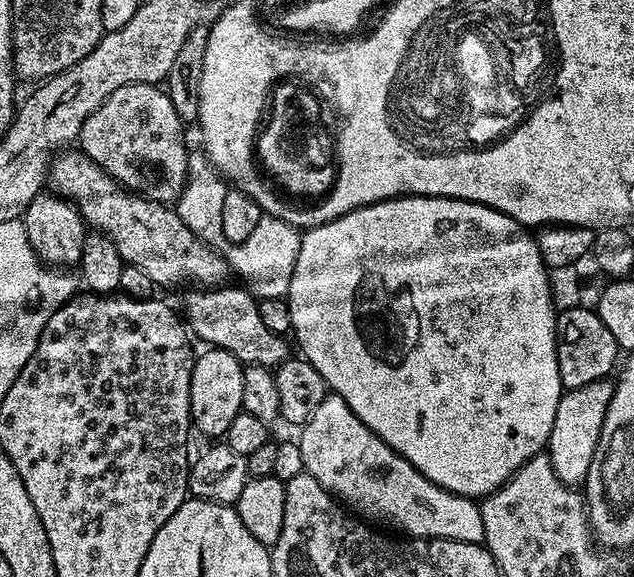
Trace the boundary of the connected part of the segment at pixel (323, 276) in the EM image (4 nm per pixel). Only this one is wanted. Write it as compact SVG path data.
M407 196L405 198L389 198L387 202L377 202L371 206L361 206L352 212L348 212L344 216L334 218L331 222L309 227L309 229L302 234L300 256L296 256L296 272L292 272L292 284L288 288L285 300L288 304L288 308L292 312L292 320L294 321L292 338L298 341L298 346L302 349L299 350L301 357L310 362L312 368L316 368L316 372L320 372L320 376L324 376L327 387L345 400L348 404L348 408L352 408L352 412L356 412L356 416L360 416L360 420L365 426L372 432L376 432L376 436L380 436L380 440L384 440L384 444L388 444L392 447L400 457L412 463L424 477L428 480L432 480L432 484L436 484L448 492L459 494L465 498L481 500L493 490L499 490L528 459L543 453L543 451L547 449L550 441L552 420L556 420L556 404L560 404L564 391L562 388L562 381L560 380L558 357L556 356L558 314L553 304L553 296L549 286L549 276L550 271L540 256L537 237L535 237L527 227L520 225L516 220L512 220L512 216L508 216L504 212L500 212L491 206L476 204L468 200L460 200L459 198Z

